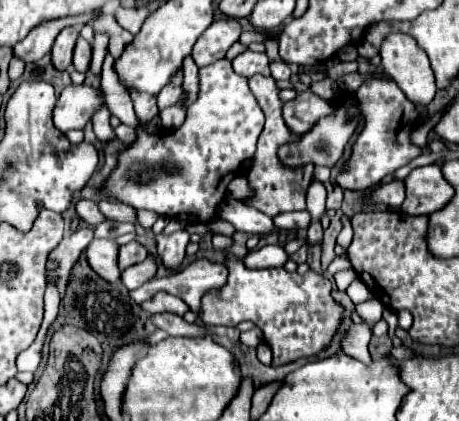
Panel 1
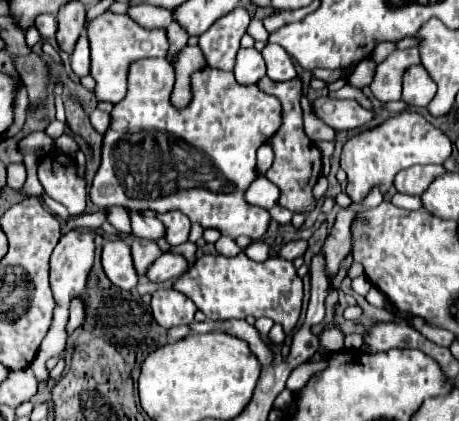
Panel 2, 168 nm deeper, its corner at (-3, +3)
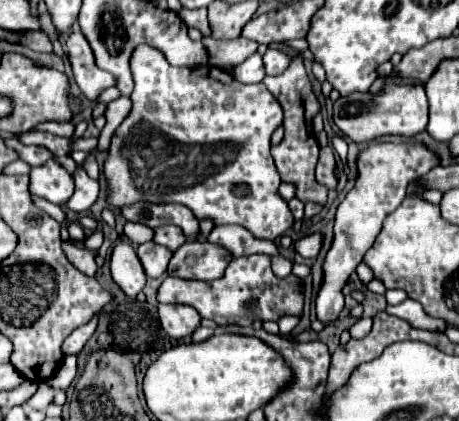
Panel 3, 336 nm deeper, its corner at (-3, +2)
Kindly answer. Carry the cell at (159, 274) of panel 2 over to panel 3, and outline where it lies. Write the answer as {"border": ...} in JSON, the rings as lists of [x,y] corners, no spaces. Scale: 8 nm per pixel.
{"border":[[[190,241],[174,251],[168,263],[168,275],[180,279],[214,281],[222,277],[222,269],[232,261],[230,253],[220,245]]]}

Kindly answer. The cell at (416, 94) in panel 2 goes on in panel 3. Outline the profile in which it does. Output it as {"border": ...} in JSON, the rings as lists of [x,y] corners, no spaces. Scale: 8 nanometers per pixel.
{"border":[[[422,83],[386,85],[384,93],[374,97],[370,93],[350,93],[334,101],[334,123],[352,141],[370,141],[382,135],[406,135],[412,137],[426,129],[428,125],[428,99]]]}

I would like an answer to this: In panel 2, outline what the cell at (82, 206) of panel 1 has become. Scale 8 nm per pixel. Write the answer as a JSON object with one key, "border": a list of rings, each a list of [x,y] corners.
{"border":[[[122,206],[110,208],[108,222],[110,222],[120,234],[132,234],[132,232],[130,232],[130,214],[128,214],[126,208],[122,208]]]}

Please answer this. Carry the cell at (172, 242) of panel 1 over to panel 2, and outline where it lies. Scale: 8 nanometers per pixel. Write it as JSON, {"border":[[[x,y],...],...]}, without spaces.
{"border":[[[174,210],[174,212],[166,212],[166,214],[158,214],[158,218],[166,226],[166,240],[170,244],[184,244],[188,240],[192,222],[186,214]]]}

